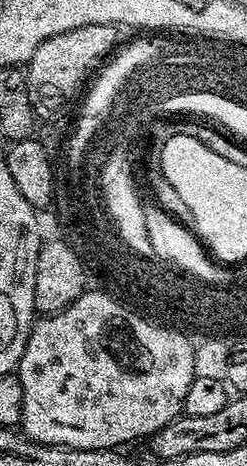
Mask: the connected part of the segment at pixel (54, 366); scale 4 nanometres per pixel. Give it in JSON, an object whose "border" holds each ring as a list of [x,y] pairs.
{"border":[[[87,295],[87,299],[79,299],[71,302],[65,309],[55,312],[53,315],[43,315],[36,318],[34,327],[29,333],[29,341],[25,345],[25,353],[21,357],[17,374],[21,381],[21,431],[28,439],[44,443],[45,445],[57,445],[69,449],[112,449],[122,448],[122,443],[131,443],[134,439],[146,440],[156,435],[165,425],[169,425],[174,419],[178,419],[185,401],[185,393],[189,393],[189,385],[195,380],[193,369],[192,346],[183,343],[179,334],[170,334],[168,331],[154,331],[147,327],[147,322],[138,323],[133,321],[128,310],[123,307],[115,307],[111,299],[103,299],[103,295]]]}

